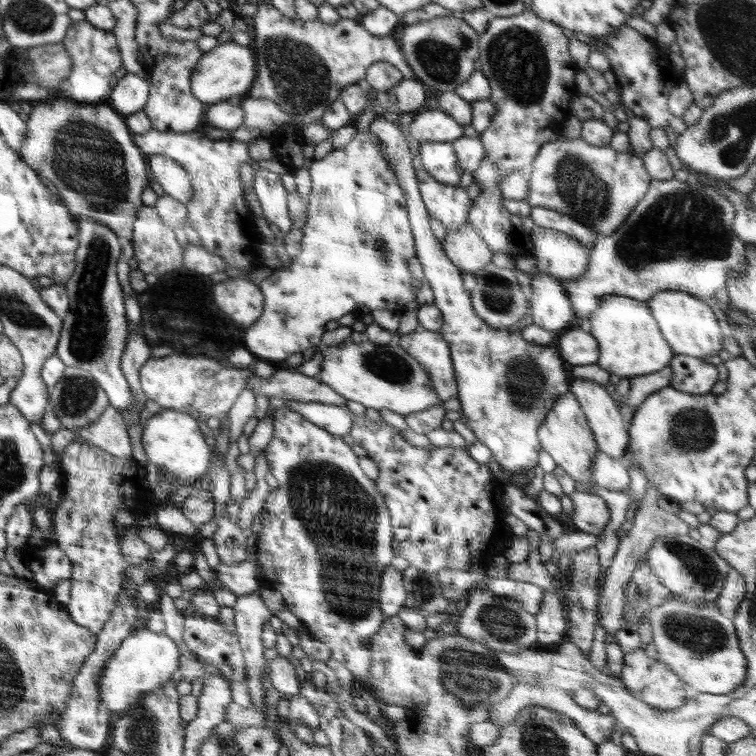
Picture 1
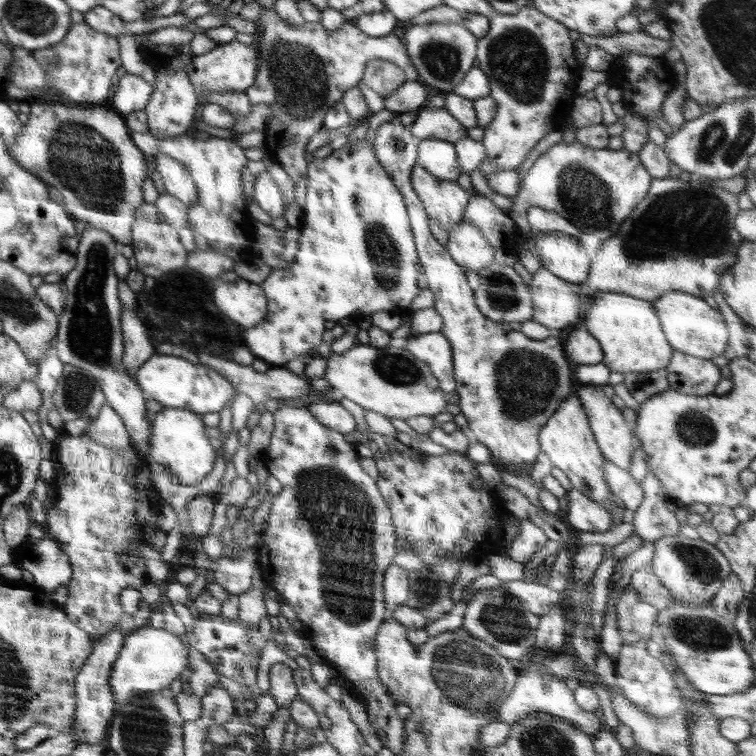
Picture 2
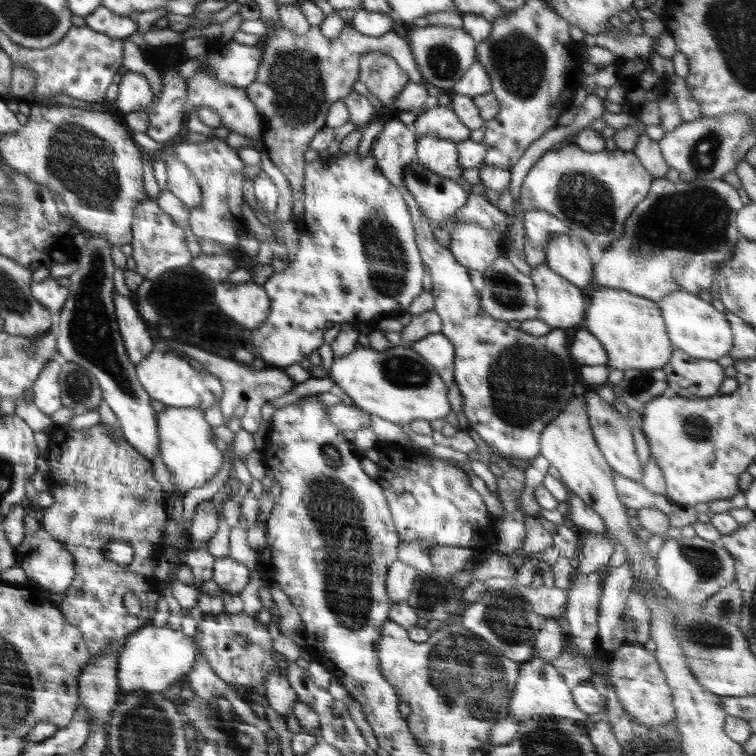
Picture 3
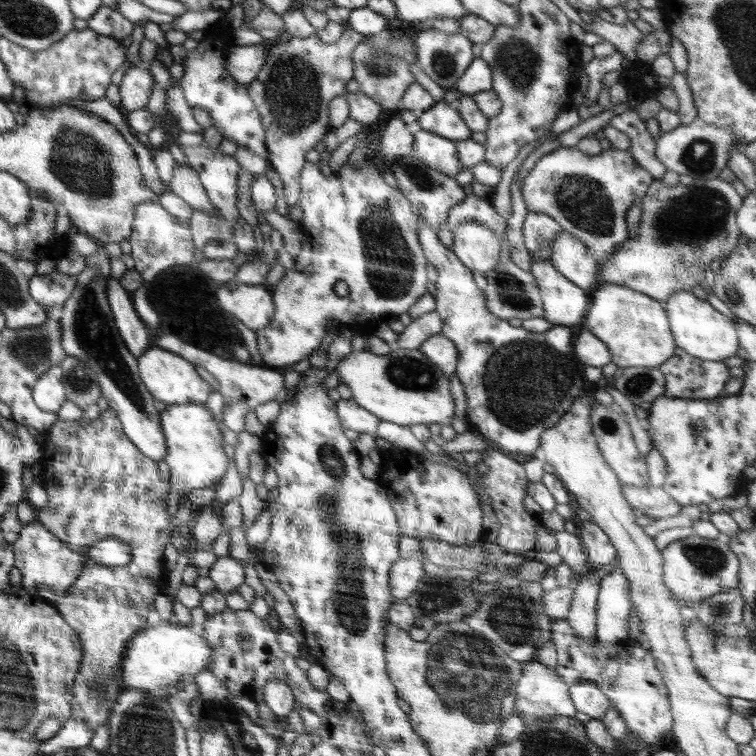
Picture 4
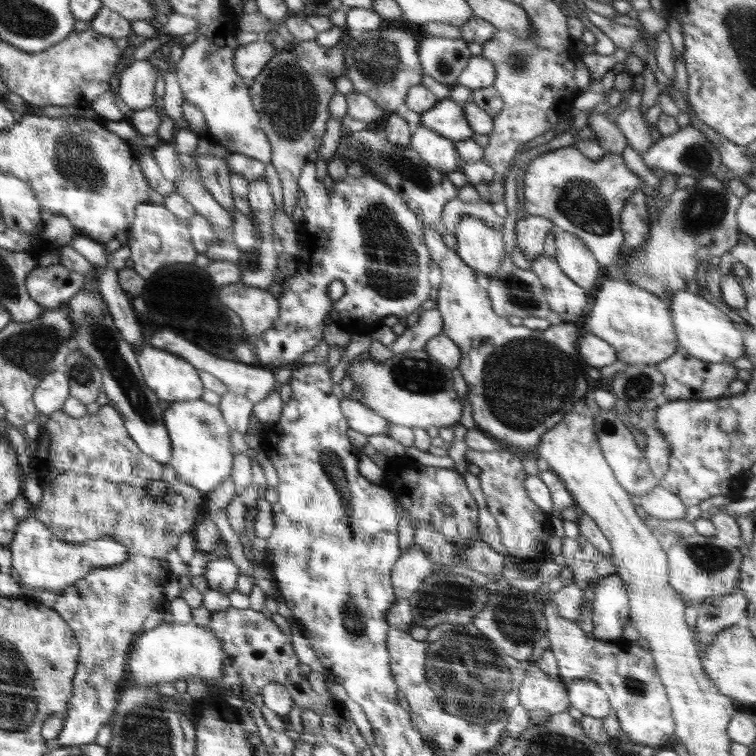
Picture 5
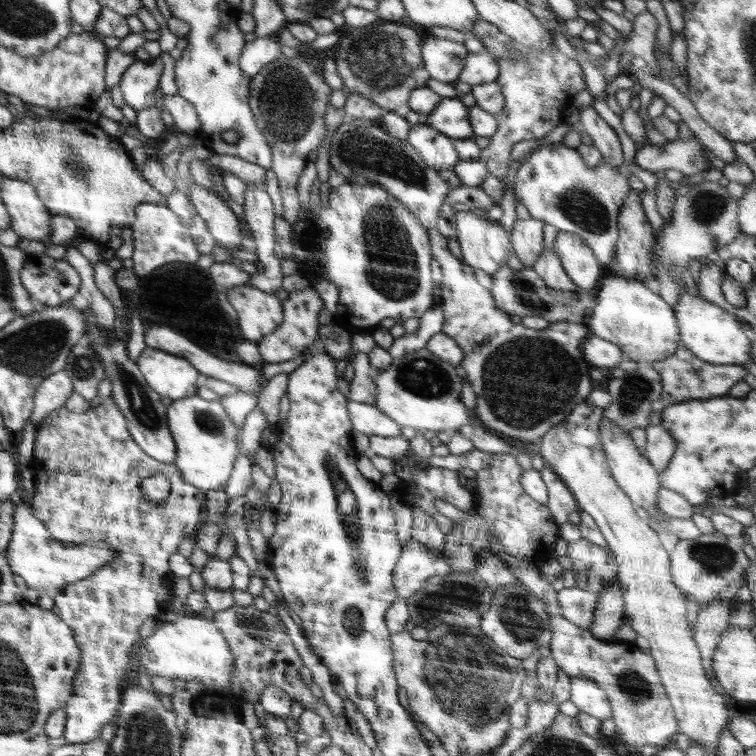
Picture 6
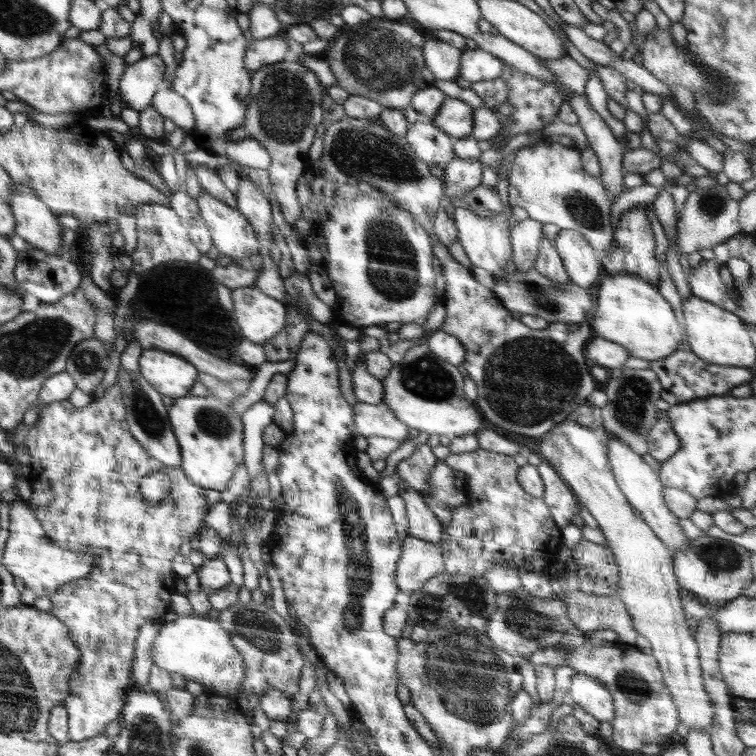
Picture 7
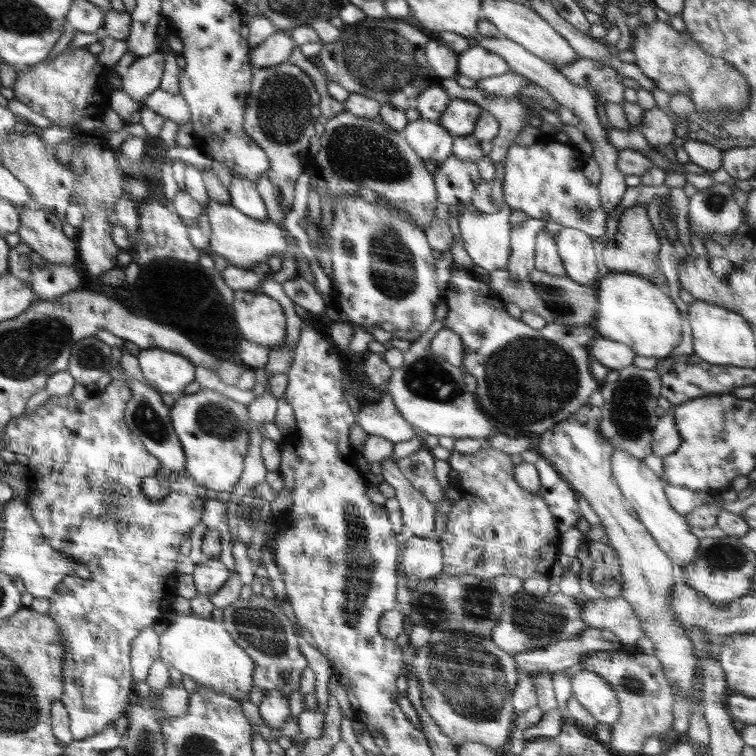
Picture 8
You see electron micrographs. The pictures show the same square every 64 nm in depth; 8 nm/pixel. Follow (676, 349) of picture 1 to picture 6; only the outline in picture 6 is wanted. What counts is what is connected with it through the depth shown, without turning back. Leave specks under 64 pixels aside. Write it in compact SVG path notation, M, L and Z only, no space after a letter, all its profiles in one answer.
M681 289L678 306L674 310L681 336L680 346L688 349L697 356L696 358L711 364L737 366L751 362L751 340L748 339L734 315L728 314L725 309L697 294L689 294L685 289Z

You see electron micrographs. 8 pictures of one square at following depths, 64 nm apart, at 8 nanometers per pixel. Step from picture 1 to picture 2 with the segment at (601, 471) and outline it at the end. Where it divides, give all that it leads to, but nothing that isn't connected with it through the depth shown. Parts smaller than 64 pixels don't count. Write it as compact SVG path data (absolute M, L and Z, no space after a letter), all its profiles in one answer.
M604 457L603 473L611 488L611 492L618 498L622 499L625 508L628 510L636 510L643 501L643 488L632 478L632 475L616 466Z

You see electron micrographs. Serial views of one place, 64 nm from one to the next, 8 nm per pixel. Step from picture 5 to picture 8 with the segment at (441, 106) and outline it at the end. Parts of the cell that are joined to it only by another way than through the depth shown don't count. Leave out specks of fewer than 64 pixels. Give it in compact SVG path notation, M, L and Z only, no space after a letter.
M450 99L439 123L453 137L471 135L480 117L480 108L464 99Z

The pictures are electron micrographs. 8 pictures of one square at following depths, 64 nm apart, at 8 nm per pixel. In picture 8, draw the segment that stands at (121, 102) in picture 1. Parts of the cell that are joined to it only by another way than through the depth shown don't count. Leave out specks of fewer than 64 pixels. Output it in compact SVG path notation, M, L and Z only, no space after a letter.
M160 51L136 58L128 66L126 76L121 78L122 91L126 92L140 108L147 103L148 96L161 84L165 69L165 56Z

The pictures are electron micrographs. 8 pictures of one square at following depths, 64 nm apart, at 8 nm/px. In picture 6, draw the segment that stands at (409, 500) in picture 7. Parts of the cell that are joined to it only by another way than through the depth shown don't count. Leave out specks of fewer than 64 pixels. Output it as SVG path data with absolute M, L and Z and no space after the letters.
M410 507L413 516L412 539L430 547L438 558L444 559L445 534L440 530L436 521L430 515L426 515L424 511L421 511L420 507Z

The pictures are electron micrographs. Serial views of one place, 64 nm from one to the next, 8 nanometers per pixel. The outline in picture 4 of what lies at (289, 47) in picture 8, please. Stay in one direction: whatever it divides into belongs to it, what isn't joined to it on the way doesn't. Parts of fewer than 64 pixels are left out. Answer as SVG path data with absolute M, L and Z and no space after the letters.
M251 44L248 46L233 45L225 56L228 76L234 78L238 84L248 86L256 80L259 70L267 57L267 44Z

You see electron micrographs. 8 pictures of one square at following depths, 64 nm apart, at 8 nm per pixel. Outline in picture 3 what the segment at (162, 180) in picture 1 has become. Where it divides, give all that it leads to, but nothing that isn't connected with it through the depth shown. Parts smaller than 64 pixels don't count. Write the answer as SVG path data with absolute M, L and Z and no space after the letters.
M165 154L163 157L168 175L167 190L191 208L200 206L202 191L190 169L172 155Z

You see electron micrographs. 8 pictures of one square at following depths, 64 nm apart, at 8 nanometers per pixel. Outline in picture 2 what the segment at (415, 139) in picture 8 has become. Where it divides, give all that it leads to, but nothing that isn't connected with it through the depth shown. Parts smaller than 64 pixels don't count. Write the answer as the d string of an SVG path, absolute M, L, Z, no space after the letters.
M421 140L417 165L438 178L454 182L464 172L459 166L454 143L444 140Z

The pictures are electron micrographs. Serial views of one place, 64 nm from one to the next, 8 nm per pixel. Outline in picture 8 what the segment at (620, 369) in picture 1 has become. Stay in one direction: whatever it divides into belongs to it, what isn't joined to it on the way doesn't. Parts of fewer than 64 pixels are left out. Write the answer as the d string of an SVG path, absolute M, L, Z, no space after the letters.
M608 272L601 279L597 290L598 308L594 318L594 328L598 336L627 344L638 356L656 359L668 357L670 352L682 341L682 317L678 308L670 299L665 288L650 282L636 273Z

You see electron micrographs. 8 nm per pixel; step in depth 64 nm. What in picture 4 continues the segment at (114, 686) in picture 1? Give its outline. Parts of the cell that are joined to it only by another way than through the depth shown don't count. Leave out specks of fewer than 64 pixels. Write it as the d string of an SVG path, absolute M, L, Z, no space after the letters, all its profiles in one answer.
M161 622L160 625L145 628L132 640L121 667L120 676L127 690L160 690L180 680L190 680L205 668L211 670L213 651L210 644L199 635L199 629L187 628L182 624Z

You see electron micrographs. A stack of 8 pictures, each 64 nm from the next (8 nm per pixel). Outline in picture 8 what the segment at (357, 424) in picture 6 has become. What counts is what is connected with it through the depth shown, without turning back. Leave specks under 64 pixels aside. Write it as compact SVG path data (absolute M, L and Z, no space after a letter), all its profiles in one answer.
M386 392L377 402L362 402L356 421L369 435L383 436L394 443L414 438L416 430L395 407Z

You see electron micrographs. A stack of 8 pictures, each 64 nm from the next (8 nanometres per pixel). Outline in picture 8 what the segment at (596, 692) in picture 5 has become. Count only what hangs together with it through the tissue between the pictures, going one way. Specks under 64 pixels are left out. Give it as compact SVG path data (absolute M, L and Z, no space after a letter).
M580 671L572 675L572 696L594 718L611 727L620 717L620 708L611 686L598 673Z

